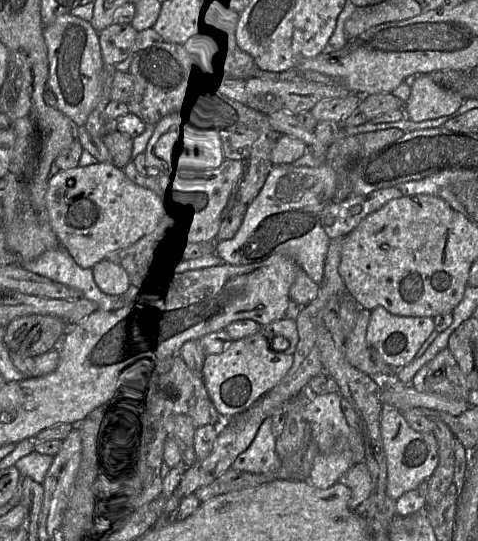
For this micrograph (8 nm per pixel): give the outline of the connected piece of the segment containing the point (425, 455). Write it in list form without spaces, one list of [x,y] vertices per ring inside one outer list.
[[[382,405],[381,408],[380,432],[387,462],[386,494],[396,501],[433,474],[438,464],[437,442],[432,432],[413,430],[405,420],[403,412],[388,405]]]

